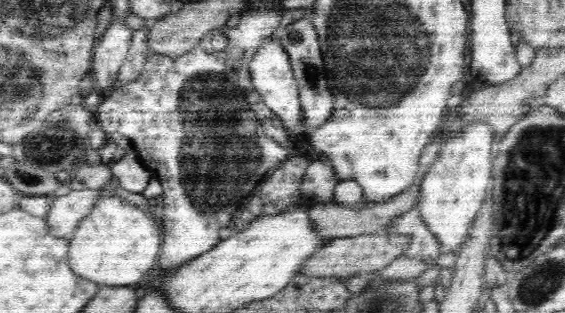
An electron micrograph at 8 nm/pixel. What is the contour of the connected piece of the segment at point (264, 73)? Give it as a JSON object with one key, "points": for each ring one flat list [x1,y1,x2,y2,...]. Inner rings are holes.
{"points":[[276,37,265,40,259,46,255,58,251,60,249,76,263,102,281,119,283,128,297,128,301,132,303,122,298,85,292,72,290,57]]}

